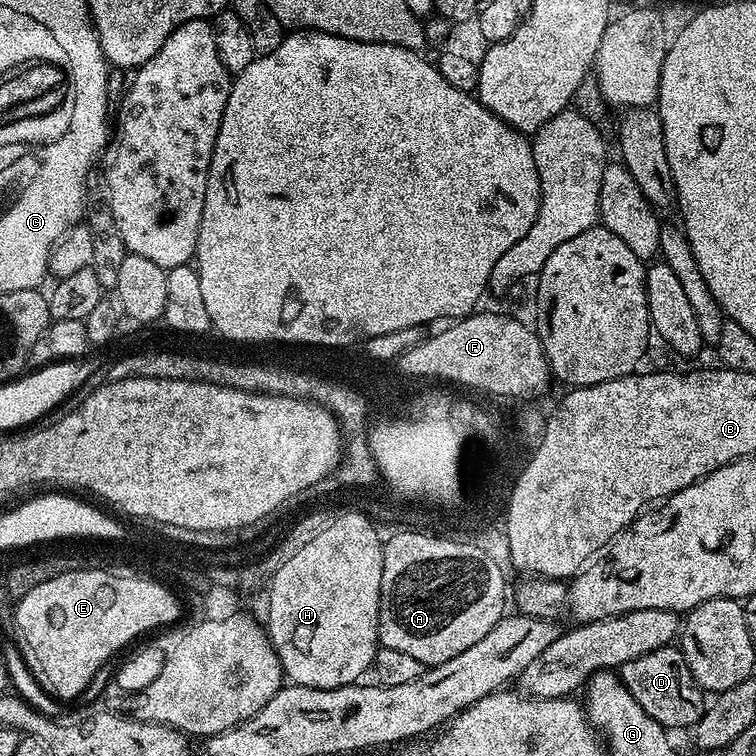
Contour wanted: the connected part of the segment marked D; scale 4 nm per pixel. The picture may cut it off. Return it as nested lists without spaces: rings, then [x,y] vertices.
[[[679,647],[650,650],[650,654],[642,654],[642,658],[626,662],[618,670],[618,675],[626,690],[634,694],[638,706],[642,706],[642,710],[646,710],[646,714],[650,714],[650,718],[654,718],[654,722],[658,722],[665,730],[691,729],[704,716],[706,693],[696,685],[696,679],[690,674],[684,653]]]

